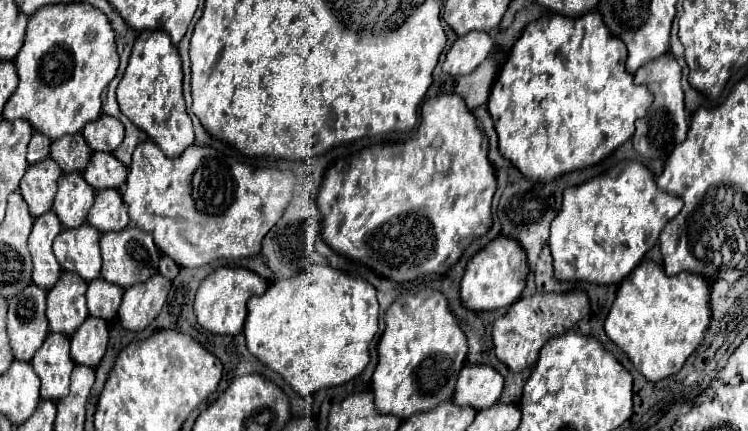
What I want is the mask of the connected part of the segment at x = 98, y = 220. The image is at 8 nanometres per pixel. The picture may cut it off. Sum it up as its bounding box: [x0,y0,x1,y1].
[87,190,129,232]

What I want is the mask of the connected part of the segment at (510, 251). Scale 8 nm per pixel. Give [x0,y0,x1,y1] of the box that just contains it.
[461,236,529,312]

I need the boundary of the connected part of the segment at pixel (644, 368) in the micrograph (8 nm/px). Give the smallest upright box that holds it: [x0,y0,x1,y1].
[605,260,709,382]

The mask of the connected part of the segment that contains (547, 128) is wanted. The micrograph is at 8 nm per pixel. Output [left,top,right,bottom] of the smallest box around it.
[487,12,653,182]

